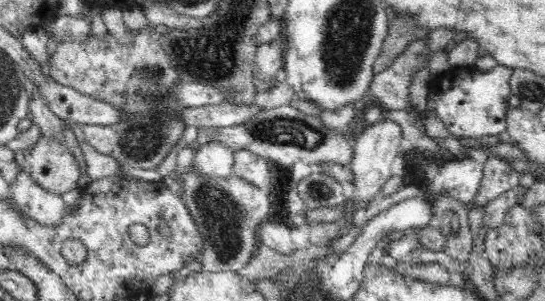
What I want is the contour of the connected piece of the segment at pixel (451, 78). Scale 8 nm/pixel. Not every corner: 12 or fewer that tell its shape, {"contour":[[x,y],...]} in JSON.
{"contour":[[452,69],[430,104],[457,137],[507,130],[513,69]]}

